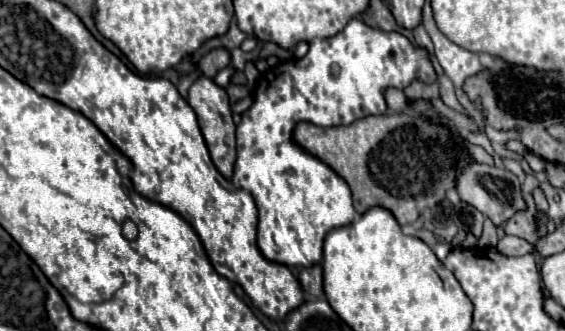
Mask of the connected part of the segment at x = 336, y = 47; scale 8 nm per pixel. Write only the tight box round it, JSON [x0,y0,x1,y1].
[231,18,437,266]

